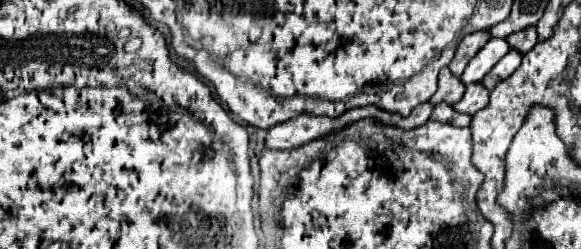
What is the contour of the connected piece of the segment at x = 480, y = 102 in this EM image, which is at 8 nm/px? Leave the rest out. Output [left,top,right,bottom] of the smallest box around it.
[453,84,489,116]

